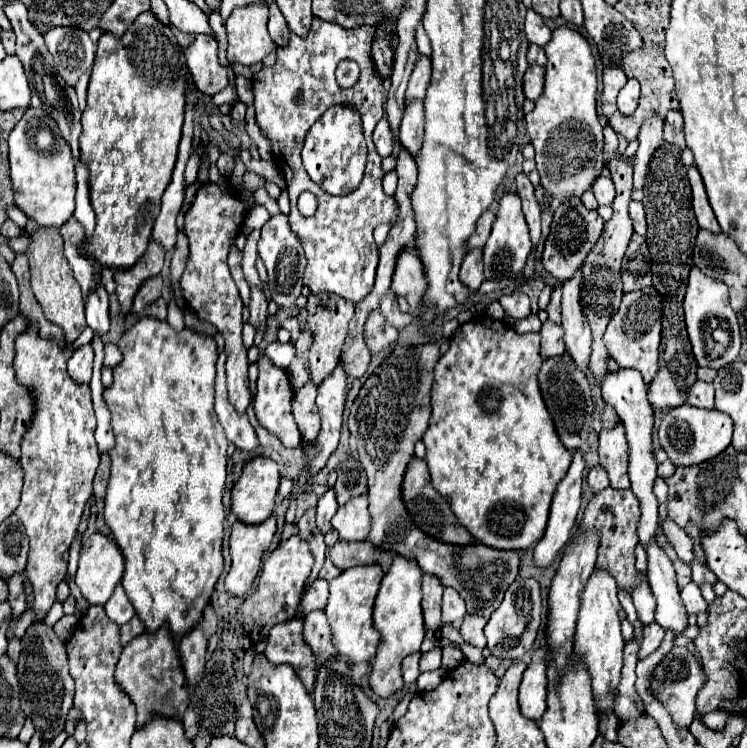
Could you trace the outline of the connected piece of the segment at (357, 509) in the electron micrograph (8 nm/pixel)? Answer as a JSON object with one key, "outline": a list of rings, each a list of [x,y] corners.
{"outline":[[[361,494],[349,500],[333,516],[333,528],[339,532],[341,540],[365,540],[369,534],[371,516],[367,510],[367,496]]]}

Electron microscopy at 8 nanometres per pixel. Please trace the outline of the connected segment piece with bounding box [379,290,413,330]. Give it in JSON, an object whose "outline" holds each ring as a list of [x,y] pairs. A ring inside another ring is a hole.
{"outline":[[[389,290],[383,298],[381,298],[381,312],[385,316],[387,322],[391,322],[397,330],[403,330],[405,326],[409,326],[413,322],[413,316],[411,314],[403,314],[397,306],[397,296],[393,294],[393,290]]]}

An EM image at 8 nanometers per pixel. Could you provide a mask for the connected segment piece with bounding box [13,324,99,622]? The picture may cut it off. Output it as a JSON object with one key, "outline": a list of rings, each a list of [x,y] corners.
{"outline":[[[29,324],[25,328],[25,332],[21,332],[17,336],[15,350],[17,350],[17,356],[15,356],[13,368],[17,370],[17,382],[21,382],[21,386],[25,386],[33,392],[35,406],[37,406],[37,410],[33,414],[33,422],[29,422],[29,430],[25,432],[25,438],[21,440],[23,454],[21,454],[19,464],[25,470],[25,484],[23,484],[21,502],[15,510],[15,514],[23,522],[25,532],[29,536],[29,546],[31,546],[25,576],[33,588],[33,602],[31,602],[31,610],[35,612],[33,622],[43,622],[49,608],[55,602],[57,584],[65,578],[65,572],[67,572],[67,562],[63,560],[63,554],[69,550],[73,536],[77,532],[77,524],[83,514],[83,506],[89,500],[89,496],[93,494],[93,478],[95,478],[95,472],[99,466],[97,444],[93,438],[95,412],[93,412],[93,404],[91,404],[89,386],[79,386],[75,382],[71,382],[71,378],[67,374],[67,358],[71,358],[71,354],[73,354],[71,344],[59,346],[55,340],[41,338],[39,326]]]}

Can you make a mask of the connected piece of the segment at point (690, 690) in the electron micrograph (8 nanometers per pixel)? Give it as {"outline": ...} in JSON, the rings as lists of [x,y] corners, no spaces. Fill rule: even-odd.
{"outline":[[[675,646],[667,658],[655,668],[653,678],[653,690],[657,690],[657,698],[665,704],[665,708],[671,712],[673,722],[677,726],[689,726],[695,716],[695,696],[705,686],[705,672],[701,662],[697,660],[695,652],[691,652],[685,646]]]}

